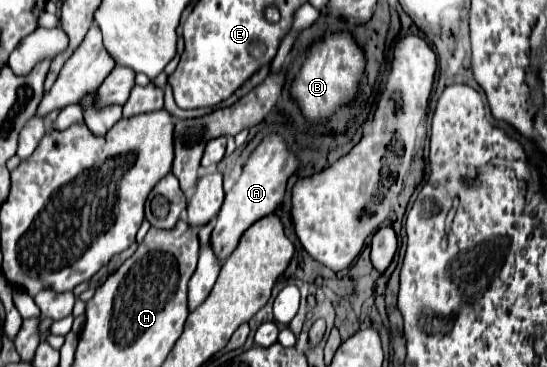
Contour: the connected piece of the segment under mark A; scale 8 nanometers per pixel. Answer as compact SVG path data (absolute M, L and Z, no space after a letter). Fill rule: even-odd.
M270 133L260 141L260 145L252 151L248 161L244 163L238 181L226 193L224 205L216 217L216 227L212 231L210 241L212 241L212 247L216 249L216 255L222 261L226 261L226 257L236 249L242 233L252 223L256 223L264 215L274 213L282 205L284 195L286 195L288 177L294 175L300 169L300 165L302 165L300 159L290 151L286 141L278 133Z

